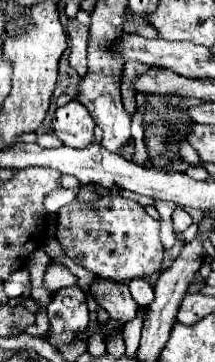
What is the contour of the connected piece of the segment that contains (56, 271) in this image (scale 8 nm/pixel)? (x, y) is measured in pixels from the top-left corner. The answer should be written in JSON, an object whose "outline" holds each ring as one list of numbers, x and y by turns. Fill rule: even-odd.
{"outline":[[51,264,45,272,45,286,55,286,55,288,67,288,67,286,73,286,75,284,75,276,63,268,63,266,55,266]]}

